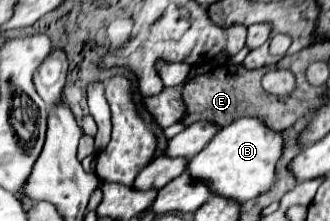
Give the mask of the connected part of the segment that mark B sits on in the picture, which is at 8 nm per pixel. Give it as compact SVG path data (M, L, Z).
M245 116L233 120L221 128L215 138L189 160L189 174L197 180L207 182L215 194L247 202L259 194L265 194L275 184L275 166L283 154L283 134L267 128L257 116Z

